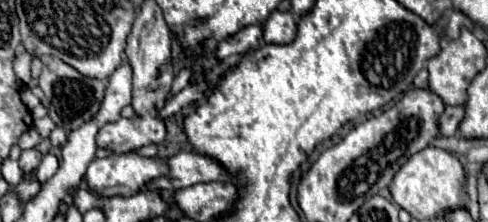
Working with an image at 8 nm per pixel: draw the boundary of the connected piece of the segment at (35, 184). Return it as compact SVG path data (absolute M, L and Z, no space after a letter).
M24 181L24 183L16 185L16 191L18 191L20 199L24 199L24 201L26 201L28 197L36 195L36 193L40 191L40 187L42 187L42 183L40 183L40 181Z

